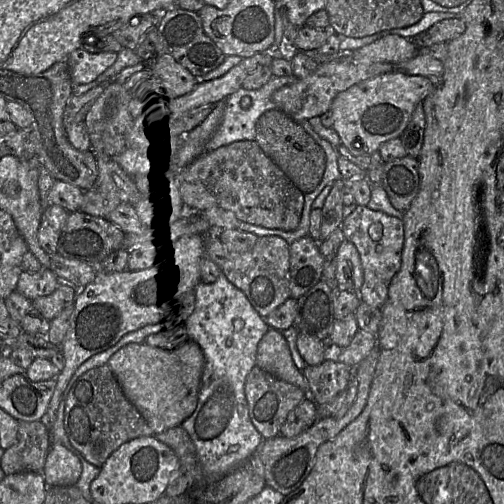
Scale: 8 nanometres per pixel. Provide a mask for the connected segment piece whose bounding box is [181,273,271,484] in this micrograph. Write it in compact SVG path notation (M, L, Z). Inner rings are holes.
M222 273L212 284L199 283L194 290L193 300L193 309L183 327L187 333L187 340L196 343L202 349L205 366L197 407L181 426L189 434L196 447L203 470L203 484L210 484L245 465L264 440L250 419L245 396L245 382L250 371L256 366L258 345L271 328L254 309L245 294L230 283Z

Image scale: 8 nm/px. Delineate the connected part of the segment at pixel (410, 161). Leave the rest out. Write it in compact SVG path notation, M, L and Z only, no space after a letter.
M406 155L385 164L381 185L394 208L405 212L420 189L418 158Z

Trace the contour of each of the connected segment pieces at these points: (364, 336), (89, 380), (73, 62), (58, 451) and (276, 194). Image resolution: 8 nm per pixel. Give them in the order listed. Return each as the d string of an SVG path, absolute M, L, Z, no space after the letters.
M359 330L347 347L326 342L324 358L325 360L341 362L355 368L370 354L376 344L377 334Z
M108 364L86 371L73 384L65 403L64 428L72 446L96 467L101 467L122 444L154 435L140 412L125 397Z
M79 47L67 58L69 73L73 85L86 84L94 81L116 60L117 53L113 51L88 53Z
M51 443L42 471L50 486L73 486L82 473L80 460L60 443Z
M249 140L236 141L199 156L182 171L180 194L187 214L221 208L233 212L241 222L283 231L297 229L304 206L304 194L255 141Z

